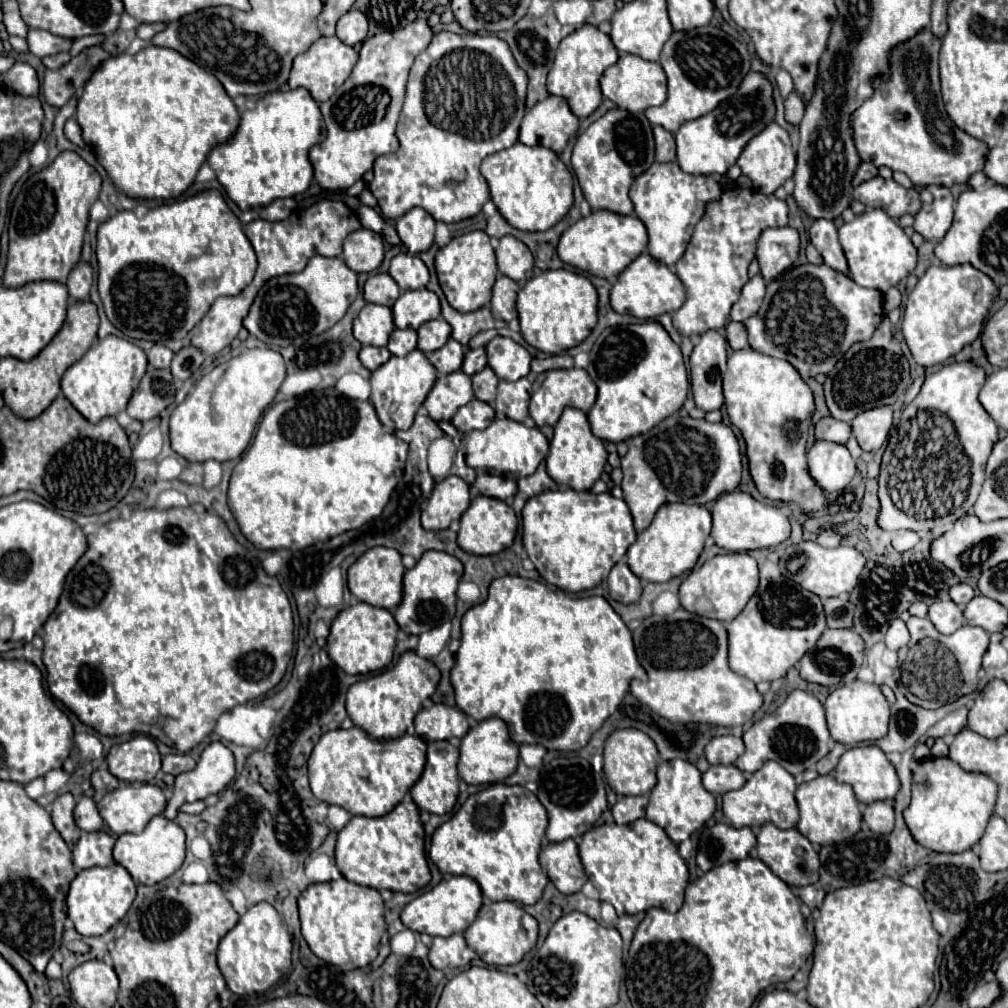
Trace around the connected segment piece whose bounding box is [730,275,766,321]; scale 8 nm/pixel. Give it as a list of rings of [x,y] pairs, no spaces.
[[[760,275],[752,277],[752,279],[742,287],[742,295],[740,295],[740,299],[734,303],[730,319],[732,319],[732,321],[746,321],[748,317],[752,317],[752,315],[760,309],[760,305],[762,305],[764,293],[766,293],[764,279],[762,279]]]

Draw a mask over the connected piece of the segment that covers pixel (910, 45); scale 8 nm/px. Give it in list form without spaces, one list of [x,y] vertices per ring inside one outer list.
[[[928,27],[912,39],[894,45],[888,75],[872,77],[874,95],[850,115],[850,127],[862,161],[902,171],[918,185],[940,183],[952,187],[966,183],[968,175],[982,171],[986,145],[960,131],[944,111],[938,79],[938,51],[940,37]]]

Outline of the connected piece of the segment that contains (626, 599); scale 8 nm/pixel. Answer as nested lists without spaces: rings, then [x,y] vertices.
[[[624,559],[618,561],[608,575],[608,593],[614,601],[620,601],[624,605],[636,603],[642,595],[640,579],[630,571]]]

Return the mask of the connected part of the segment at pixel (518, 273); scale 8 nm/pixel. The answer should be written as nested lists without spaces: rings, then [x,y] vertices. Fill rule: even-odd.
[[[506,235],[498,241],[496,247],[496,259],[498,259],[498,271],[504,273],[506,277],[524,283],[532,277],[532,267],[534,259],[530,249],[516,237]]]

